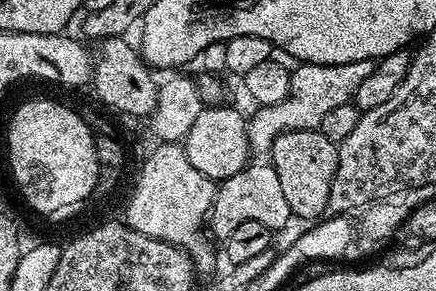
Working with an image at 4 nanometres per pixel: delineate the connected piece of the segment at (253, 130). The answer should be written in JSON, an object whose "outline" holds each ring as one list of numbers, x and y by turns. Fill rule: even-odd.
{"outline":[[375,60,352,61,340,65,324,65,323,63,299,62,290,72,290,92,288,92,276,105,271,107,258,107,255,115,252,114,246,121,248,145,251,152,258,157,269,156,274,147,274,137,283,131,313,131,318,128,320,121,331,109,351,102,360,89,364,77,372,73]]}

